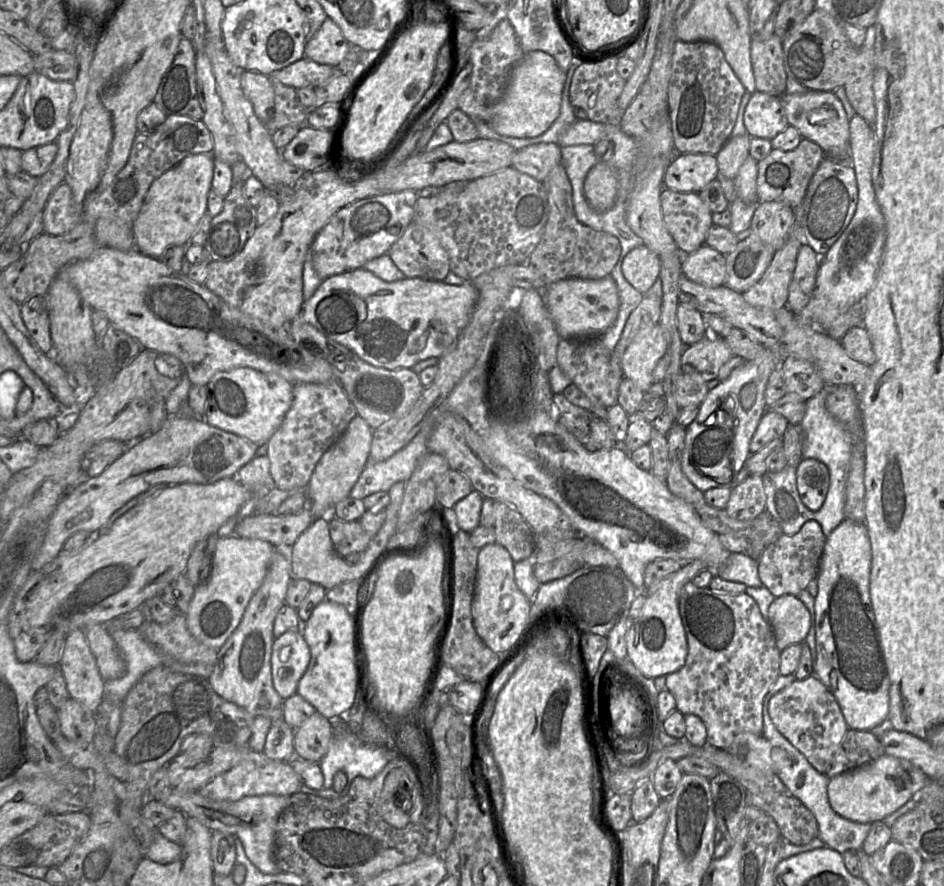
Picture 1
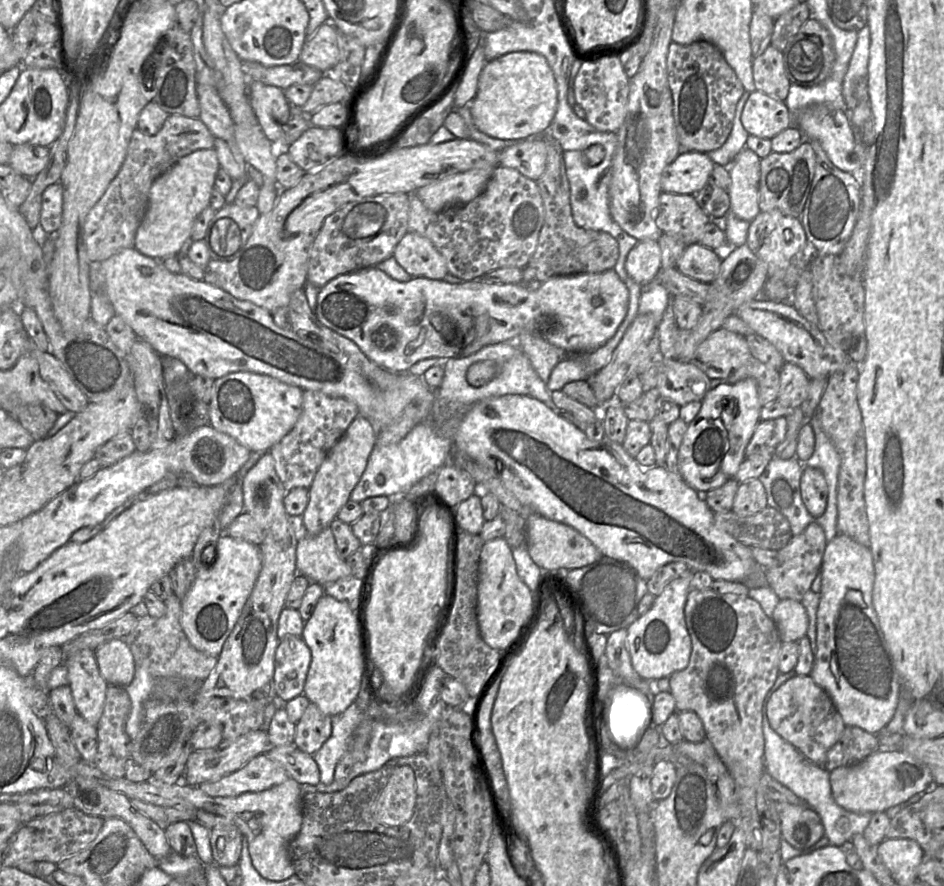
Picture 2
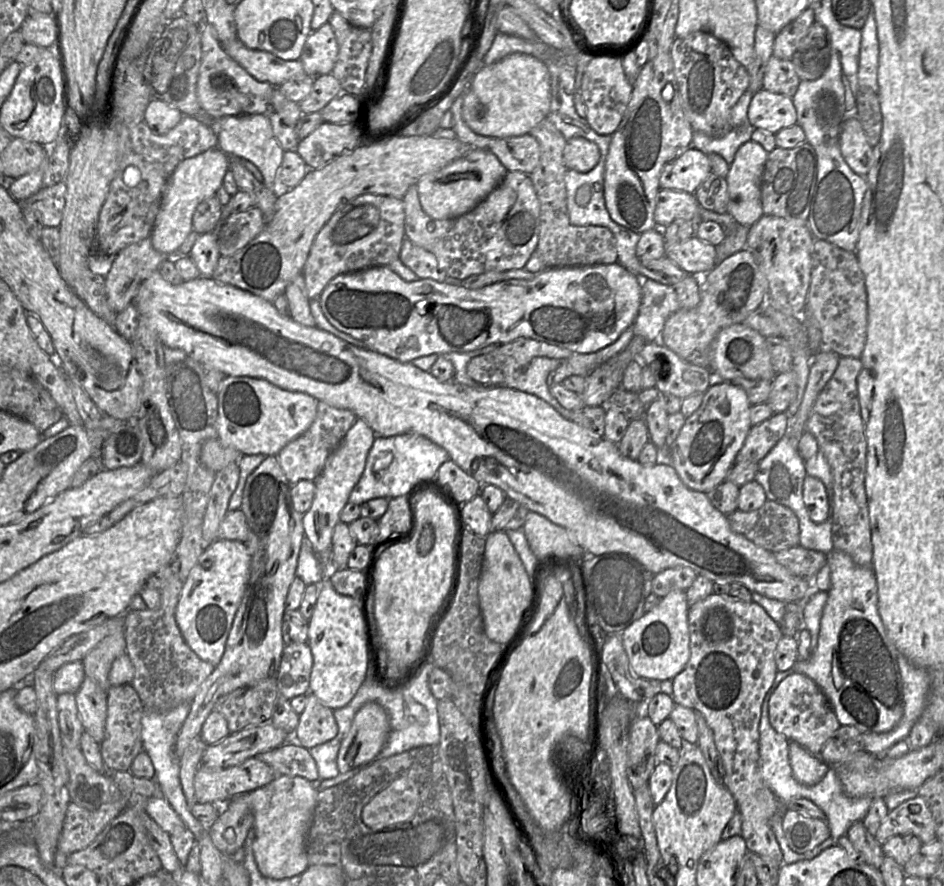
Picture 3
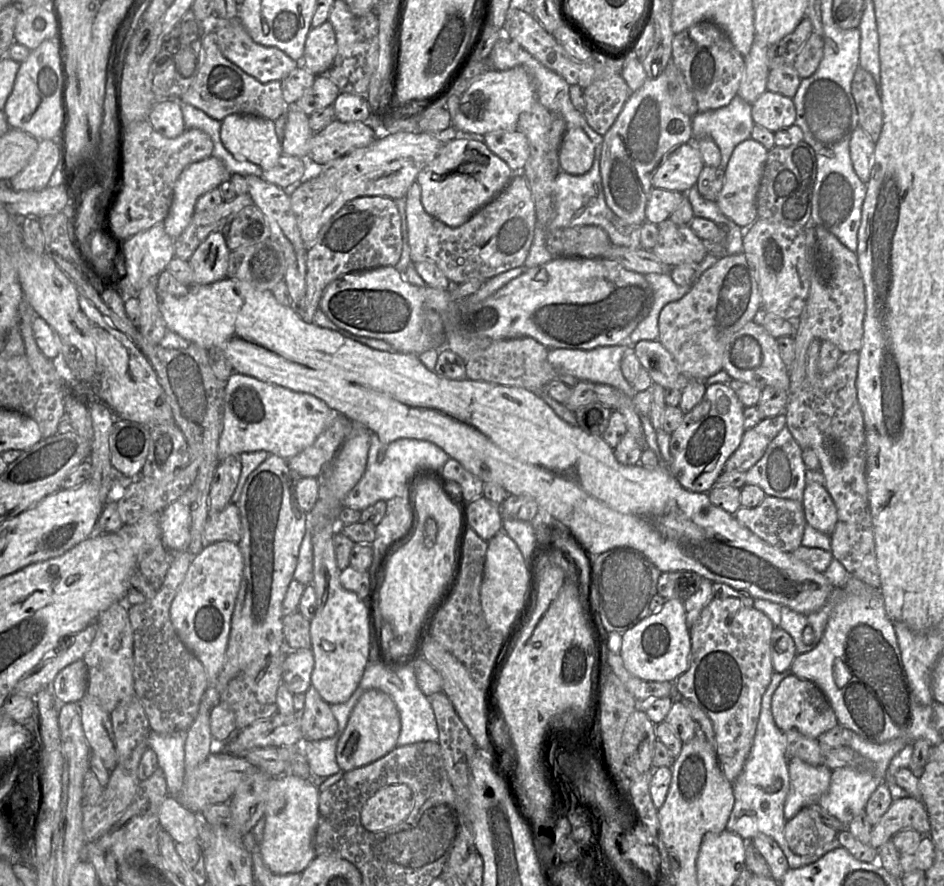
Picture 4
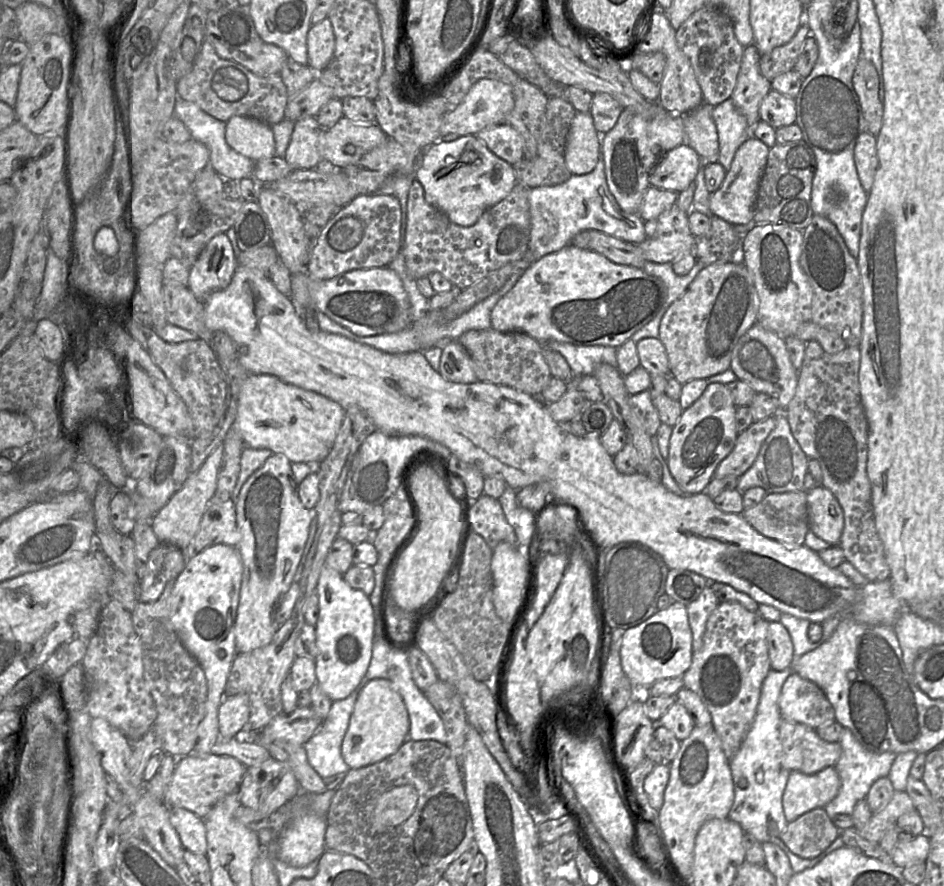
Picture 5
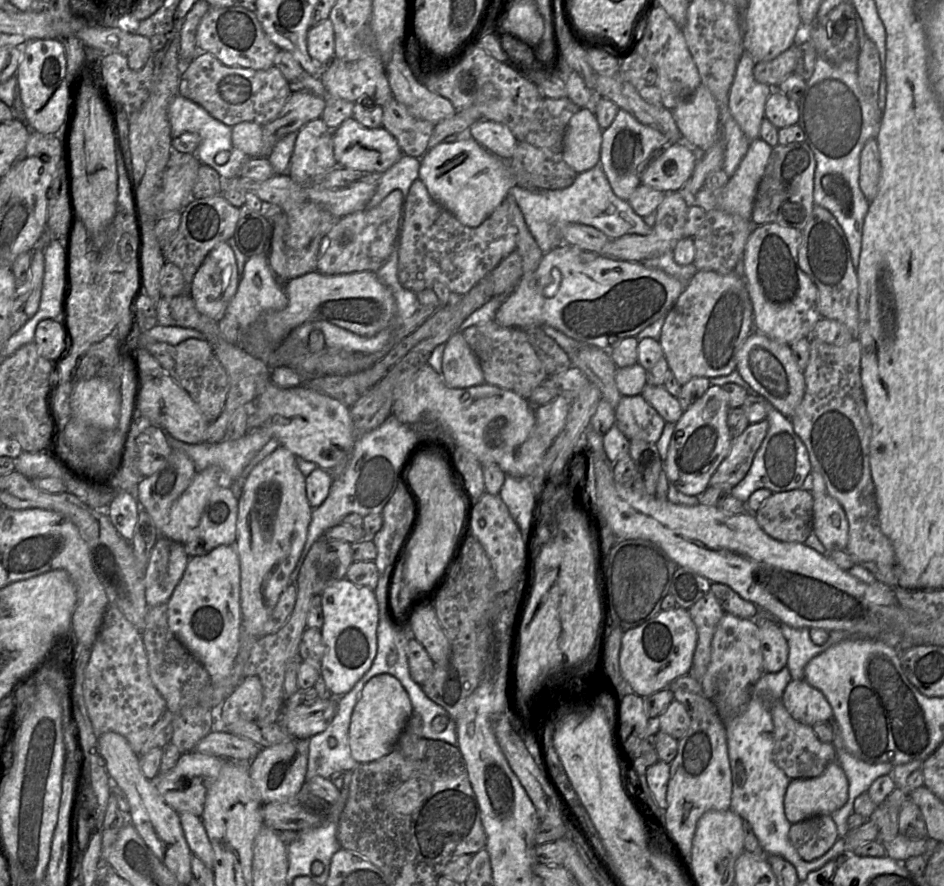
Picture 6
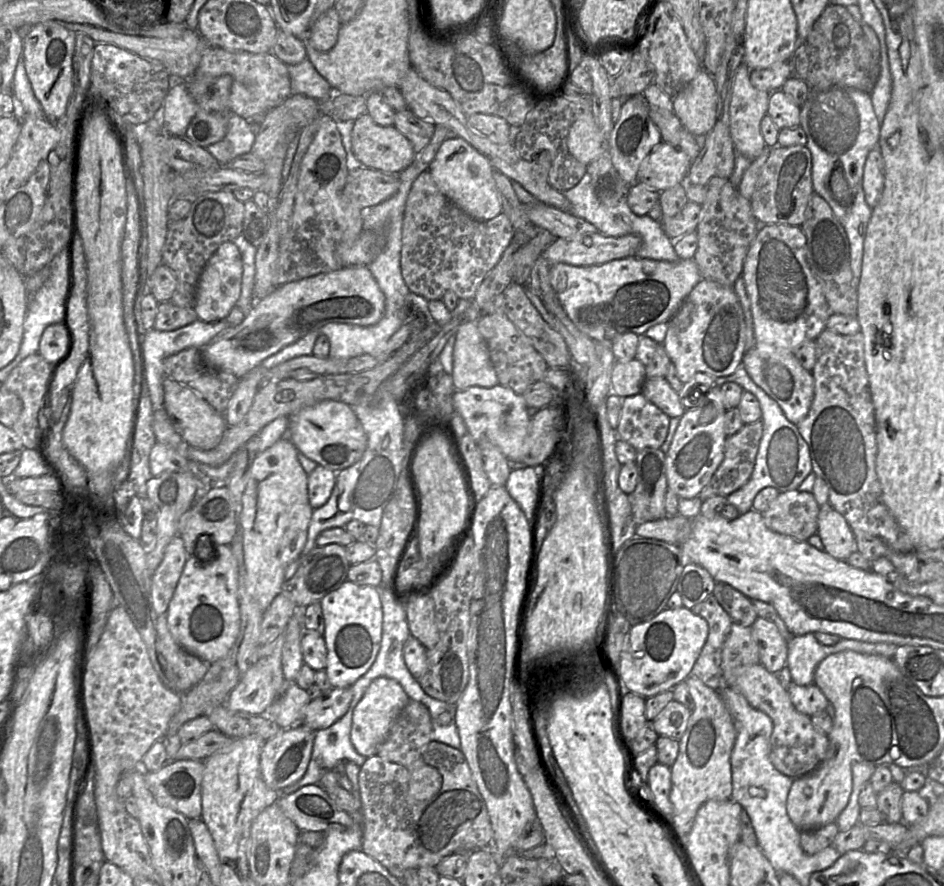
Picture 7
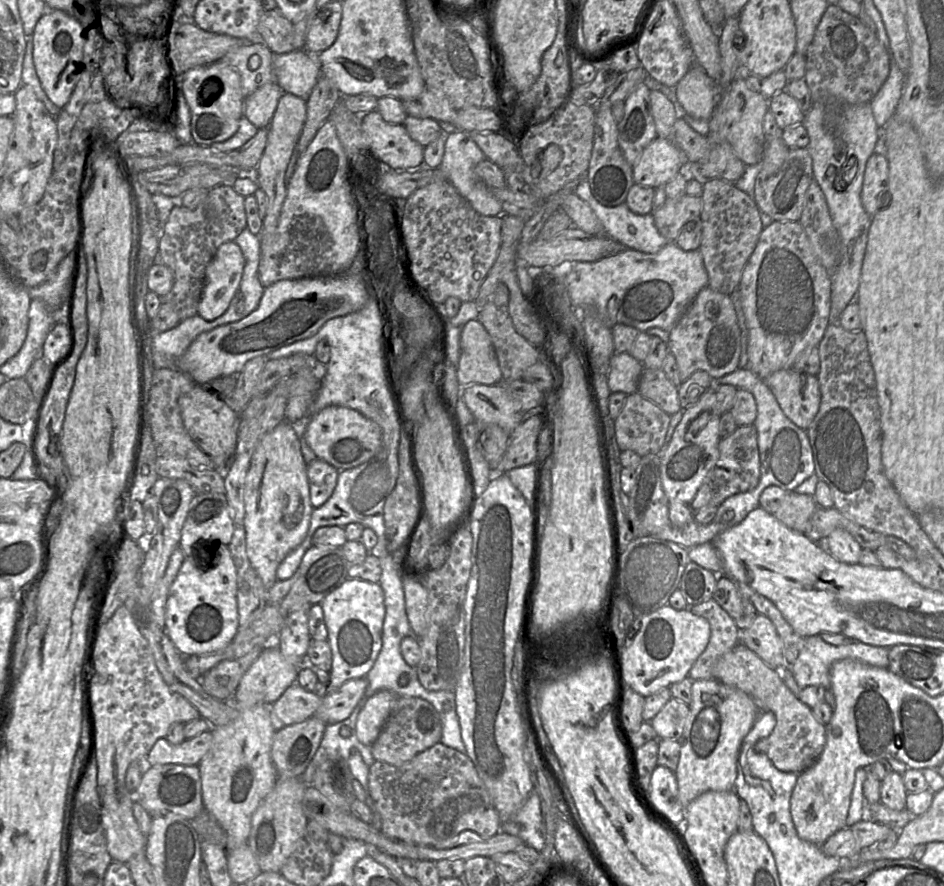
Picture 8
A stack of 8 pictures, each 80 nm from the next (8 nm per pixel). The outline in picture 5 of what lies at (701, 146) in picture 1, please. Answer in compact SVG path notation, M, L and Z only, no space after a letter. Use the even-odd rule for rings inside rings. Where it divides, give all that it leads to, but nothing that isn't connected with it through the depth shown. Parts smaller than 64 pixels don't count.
M713 7L697 10L676 30L676 41L691 63L703 101L717 106L730 99L736 86L744 47L735 37L728 14Z

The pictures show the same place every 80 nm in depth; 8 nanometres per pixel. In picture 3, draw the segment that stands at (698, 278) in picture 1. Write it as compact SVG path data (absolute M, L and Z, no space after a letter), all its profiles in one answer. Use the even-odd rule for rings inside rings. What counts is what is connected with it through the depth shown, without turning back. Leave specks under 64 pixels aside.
M696 236L678 243L665 243L665 256L687 274L702 276L716 266L715 247Z

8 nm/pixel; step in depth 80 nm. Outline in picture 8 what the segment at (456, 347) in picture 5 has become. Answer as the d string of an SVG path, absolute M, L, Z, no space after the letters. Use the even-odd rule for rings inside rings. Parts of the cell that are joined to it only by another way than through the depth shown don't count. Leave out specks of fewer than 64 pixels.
M477 319L468 321L461 328L457 380L462 387L472 384L492 386L502 380L491 338Z

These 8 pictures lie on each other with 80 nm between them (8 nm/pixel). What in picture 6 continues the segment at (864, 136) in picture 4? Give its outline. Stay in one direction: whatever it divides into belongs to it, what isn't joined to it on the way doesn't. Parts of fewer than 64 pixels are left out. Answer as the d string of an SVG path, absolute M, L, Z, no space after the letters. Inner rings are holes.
M877 139L868 140L860 154L859 186L871 202L878 193L881 174L880 152Z

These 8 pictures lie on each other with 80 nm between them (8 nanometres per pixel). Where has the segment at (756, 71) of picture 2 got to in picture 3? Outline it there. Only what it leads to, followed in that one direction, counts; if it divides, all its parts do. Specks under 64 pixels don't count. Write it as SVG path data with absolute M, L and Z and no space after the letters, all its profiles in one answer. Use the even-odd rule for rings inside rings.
M771 56L763 77L763 89L793 97L801 80L795 72L790 60L783 60Z

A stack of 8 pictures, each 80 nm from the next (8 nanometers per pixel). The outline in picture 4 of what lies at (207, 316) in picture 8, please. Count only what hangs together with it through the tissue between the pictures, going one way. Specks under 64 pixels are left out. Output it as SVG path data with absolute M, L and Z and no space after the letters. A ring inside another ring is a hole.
M220 231L212 232L189 260L193 270L192 285L208 285L226 278L230 252L225 235Z

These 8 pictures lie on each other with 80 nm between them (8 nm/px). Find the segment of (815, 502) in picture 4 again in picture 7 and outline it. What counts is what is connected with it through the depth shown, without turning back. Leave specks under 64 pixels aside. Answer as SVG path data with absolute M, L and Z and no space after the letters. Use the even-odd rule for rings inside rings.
M830 504L820 507L817 534L825 551L835 559L846 561L857 550L856 539L849 524Z

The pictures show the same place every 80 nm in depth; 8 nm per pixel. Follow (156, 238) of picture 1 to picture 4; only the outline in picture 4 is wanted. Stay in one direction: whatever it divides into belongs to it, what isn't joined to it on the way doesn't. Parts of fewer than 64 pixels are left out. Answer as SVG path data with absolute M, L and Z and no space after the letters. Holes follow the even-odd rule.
M214 156L187 166L175 184L173 201L163 221L166 233L177 239L190 224L198 199L229 178L223 162Z

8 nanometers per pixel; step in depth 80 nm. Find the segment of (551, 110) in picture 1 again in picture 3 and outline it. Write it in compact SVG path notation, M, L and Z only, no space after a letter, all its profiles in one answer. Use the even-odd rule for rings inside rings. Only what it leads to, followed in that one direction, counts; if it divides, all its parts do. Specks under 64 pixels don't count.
M514 53L479 68L464 93L462 117L476 134L506 138L529 134L550 111L550 75L546 65L534 56Z

